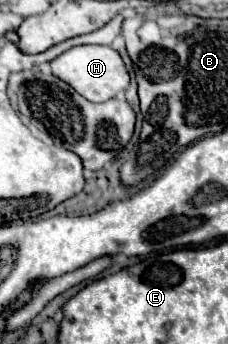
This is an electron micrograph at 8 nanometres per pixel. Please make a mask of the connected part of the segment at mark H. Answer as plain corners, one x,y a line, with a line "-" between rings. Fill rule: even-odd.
78,45
78,47
72,47
66,53
52,59
50,69
58,79
66,81
82,97
86,97
88,101
94,101
94,103
108,101
108,99
120,95
130,85
130,77
128,77
128,71
124,67
122,57
112,47
106,47
106,45

